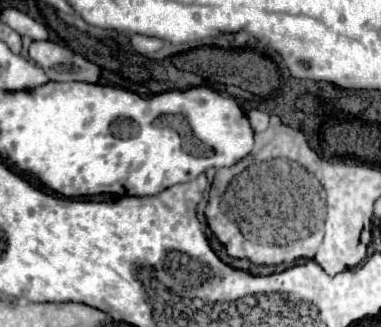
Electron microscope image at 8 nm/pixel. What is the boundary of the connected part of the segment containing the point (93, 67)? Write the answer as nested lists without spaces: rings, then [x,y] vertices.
[[[33,42],[29,56],[37,66],[45,70],[49,80],[97,84],[101,78],[101,68],[97,64],[55,42]]]

